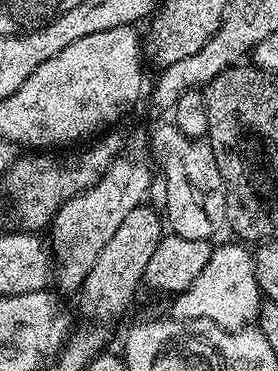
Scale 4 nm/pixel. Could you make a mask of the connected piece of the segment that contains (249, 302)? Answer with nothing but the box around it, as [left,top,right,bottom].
[171,244,262,332]

